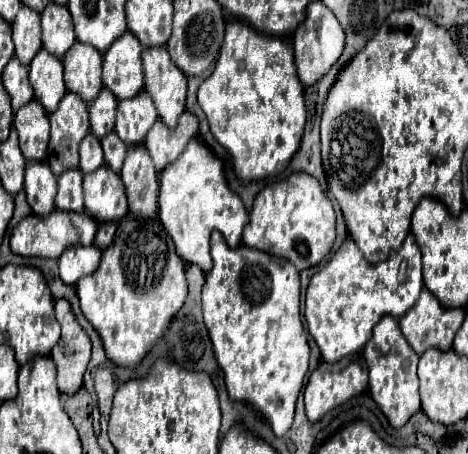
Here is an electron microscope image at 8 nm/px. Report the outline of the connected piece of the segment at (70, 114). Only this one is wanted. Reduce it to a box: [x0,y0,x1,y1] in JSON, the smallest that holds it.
[48,92,90,176]

